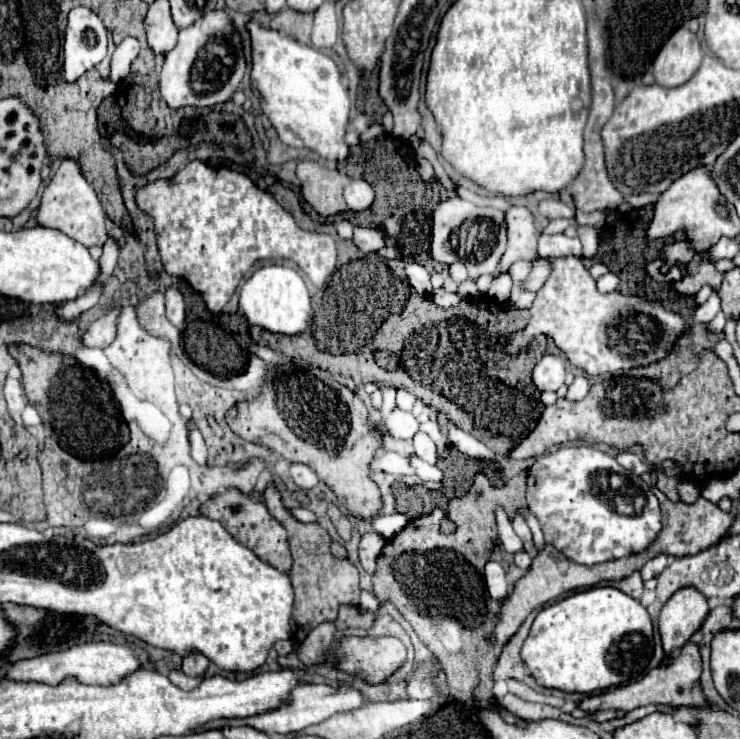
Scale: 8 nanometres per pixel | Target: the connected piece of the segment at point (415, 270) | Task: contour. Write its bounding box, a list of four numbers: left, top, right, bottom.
[405,262,433,294]

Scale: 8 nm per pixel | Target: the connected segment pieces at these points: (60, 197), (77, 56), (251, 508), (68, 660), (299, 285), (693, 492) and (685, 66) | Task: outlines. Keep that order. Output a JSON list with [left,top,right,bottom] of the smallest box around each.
[[35,158,107,246],[63,6,107,82],[201,488,291,572],[7,642,141,684],[239,264,313,334],[677,480,699,504],[653,26,703,88]]

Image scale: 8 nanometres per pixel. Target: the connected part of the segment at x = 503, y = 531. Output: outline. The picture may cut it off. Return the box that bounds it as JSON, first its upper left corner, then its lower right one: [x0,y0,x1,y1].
[495,510,523,554]

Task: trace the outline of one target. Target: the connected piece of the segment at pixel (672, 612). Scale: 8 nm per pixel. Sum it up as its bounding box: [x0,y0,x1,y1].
[659,586,707,654]

